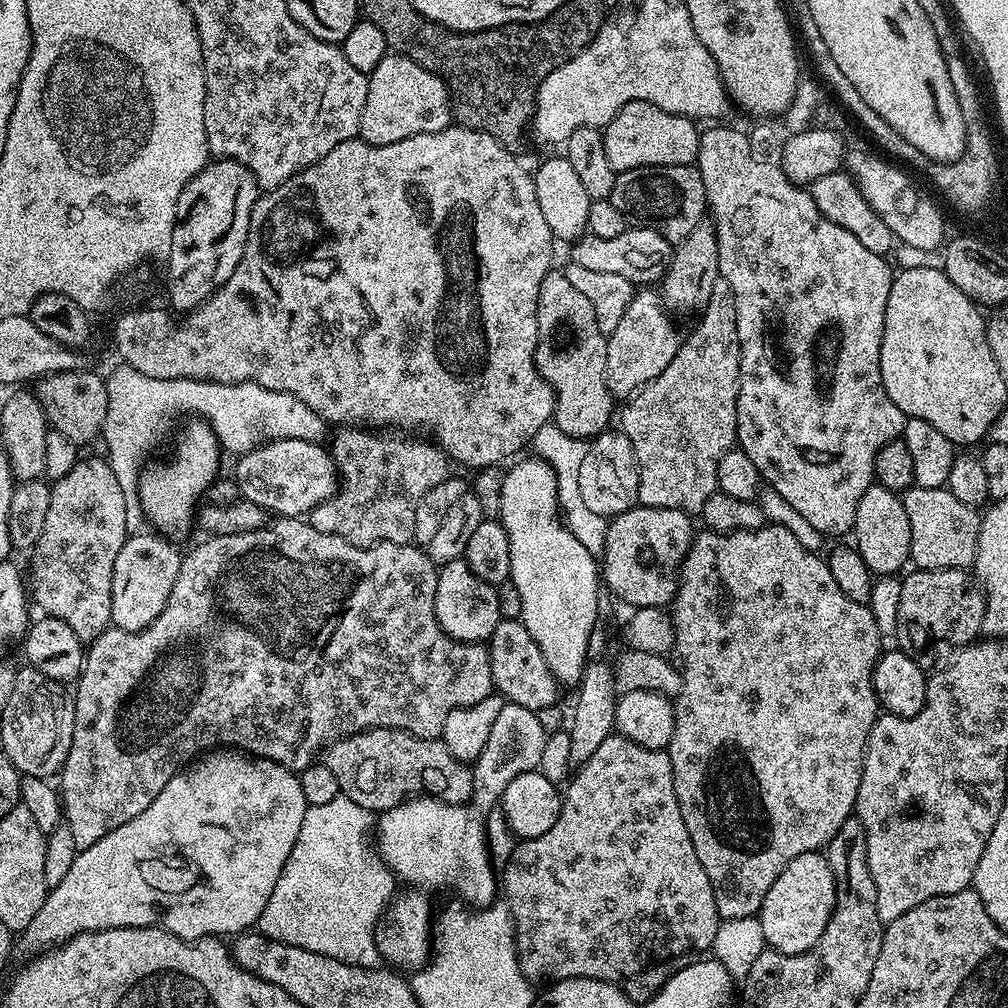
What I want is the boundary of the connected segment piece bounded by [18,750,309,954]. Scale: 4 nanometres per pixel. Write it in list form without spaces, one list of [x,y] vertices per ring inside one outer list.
[[[209,750],[182,769],[166,786],[162,786],[162,794],[138,814],[138,818],[130,818],[126,826],[118,826],[118,830],[110,830],[106,838],[98,838],[94,846],[81,848],[74,858],[74,866],[66,873],[66,878],[58,882],[58,886],[49,888],[46,902],[42,902],[42,910],[34,914],[30,926],[19,933],[18,948],[28,954],[43,954],[60,947],[70,938],[83,932],[97,932],[111,928],[161,928],[170,934],[186,941],[201,940],[203,936],[232,938],[243,934],[259,921],[262,910],[266,910],[266,902],[270,902],[270,894],[274,894],[274,886],[278,882],[278,874],[282,874],[282,866],[286,866],[286,858],[290,858],[290,850],[294,850],[294,842],[298,842],[298,834],[302,830],[302,818],[306,818],[306,794],[302,794],[302,786],[297,773],[276,764],[273,760],[259,759],[243,750]]]

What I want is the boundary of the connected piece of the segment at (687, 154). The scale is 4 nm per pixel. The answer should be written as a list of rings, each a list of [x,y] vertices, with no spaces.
[[[635,100],[622,106],[603,129],[606,158],[610,158],[610,166],[617,173],[631,168],[695,164],[701,134],[701,129],[695,126],[691,119],[667,113],[649,100]]]

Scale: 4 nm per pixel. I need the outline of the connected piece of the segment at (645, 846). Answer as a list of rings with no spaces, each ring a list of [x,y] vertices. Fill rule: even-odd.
[[[619,734],[608,736],[606,742],[602,742],[594,754],[590,754],[588,761],[575,769],[562,792],[558,822],[554,822],[546,834],[538,834],[538,838],[520,840],[513,847],[505,864],[508,865],[504,872],[502,868],[502,896],[516,925],[516,957],[524,977],[536,986],[547,986],[557,980],[570,978],[620,982],[625,976],[638,974],[651,964],[671,961],[671,956],[680,956],[683,952],[707,953],[718,934],[721,919],[718,906],[714,906],[714,890],[710,886],[710,878],[706,878],[706,870],[702,870],[702,862],[698,862],[698,854],[694,854],[690,830],[686,830],[686,823],[679,810],[674,772],[671,770],[668,753],[664,750],[646,750],[646,746],[638,746],[638,742],[630,742],[630,738]]]

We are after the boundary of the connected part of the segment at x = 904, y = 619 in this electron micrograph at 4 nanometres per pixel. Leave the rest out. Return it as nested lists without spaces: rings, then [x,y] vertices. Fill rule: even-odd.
[[[926,568],[912,570],[908,577],[900,580],[900,598],[898,600],[898,622],[894,639],[895,647],[904,652],[918,666],[931,669],[936,660],[936,640],[944,644],[967,646],[981,635],[984,626],[984,593],[973,573],[962,568]]]

